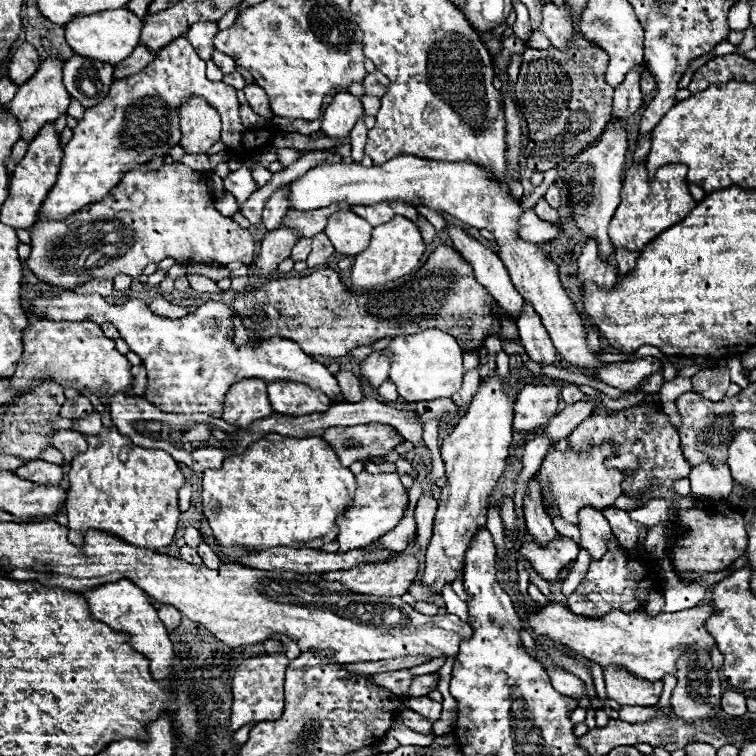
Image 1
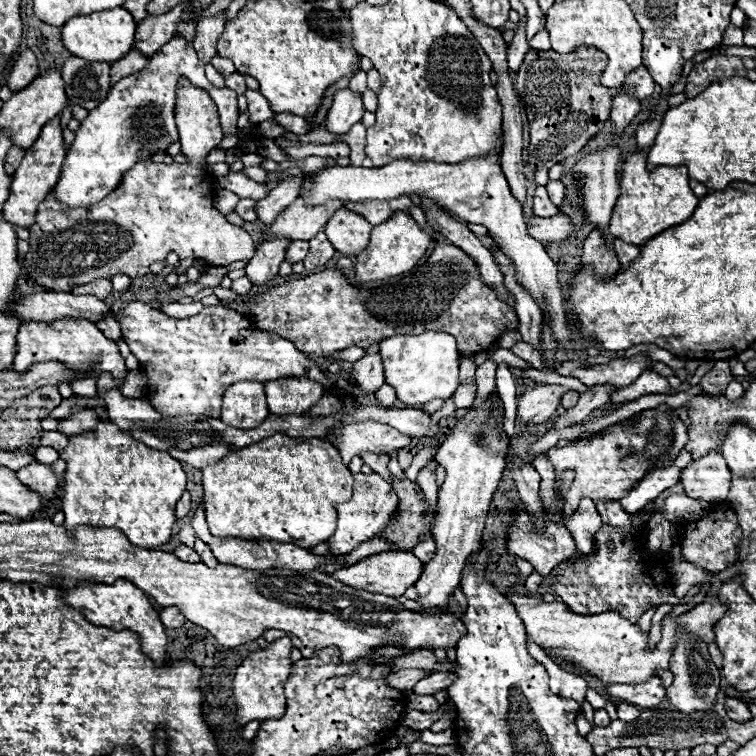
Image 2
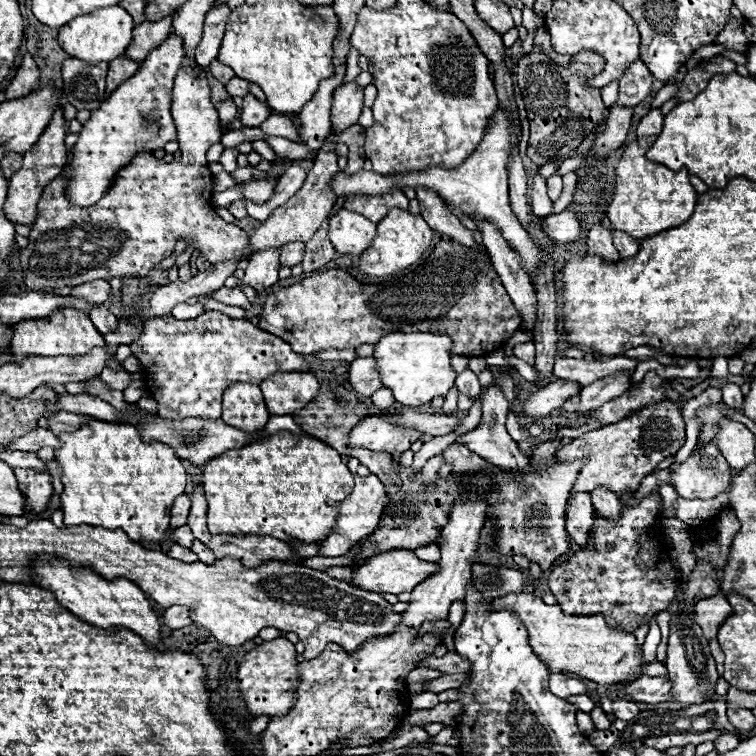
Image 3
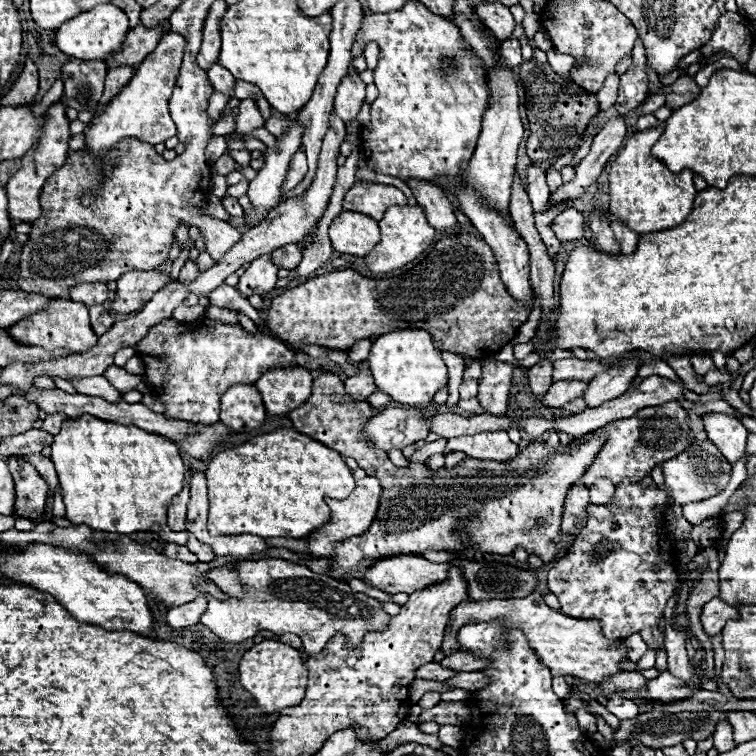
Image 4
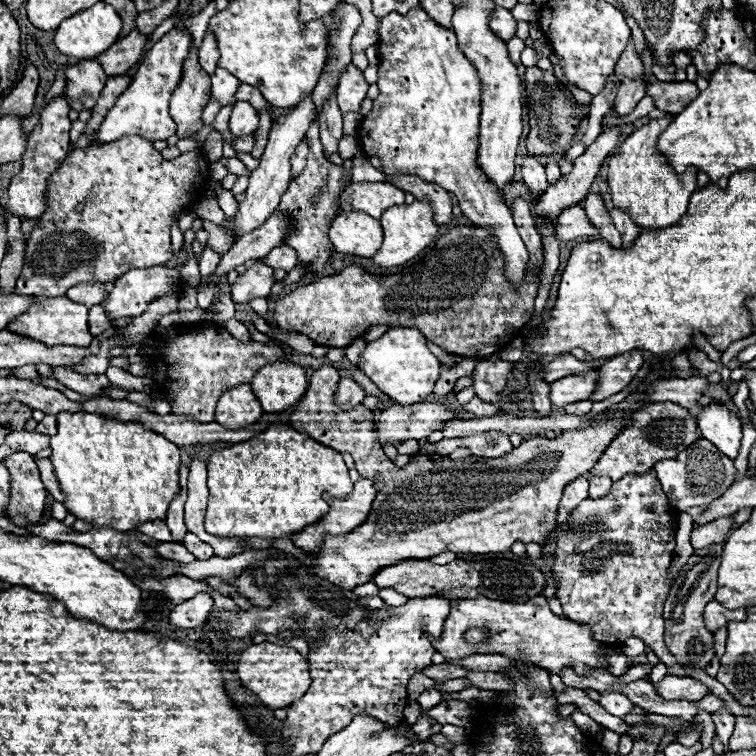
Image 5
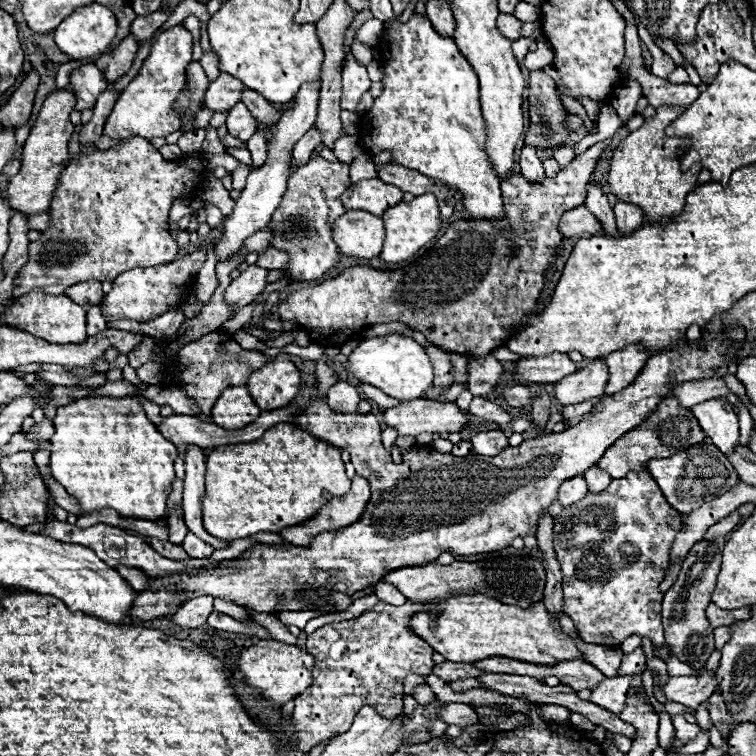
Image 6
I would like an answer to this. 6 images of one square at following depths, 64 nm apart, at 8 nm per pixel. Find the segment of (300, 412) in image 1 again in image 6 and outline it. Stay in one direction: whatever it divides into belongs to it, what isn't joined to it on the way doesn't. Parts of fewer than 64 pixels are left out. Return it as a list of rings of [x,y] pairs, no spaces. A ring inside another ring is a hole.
[[[276,358],[252,372],[246,386],[262,410],[276,410],[294,402],[302,374],[290,360]]]

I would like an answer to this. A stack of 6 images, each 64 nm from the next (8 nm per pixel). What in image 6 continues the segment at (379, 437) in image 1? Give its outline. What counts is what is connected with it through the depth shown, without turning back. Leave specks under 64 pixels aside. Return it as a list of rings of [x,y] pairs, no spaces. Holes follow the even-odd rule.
[[[424,398],[388,408],[382,414],[382,422],[388,428],[396,428],[398,436],[418,436],[422,432],[462,432],[470,426],[470,420],[456,404]]]

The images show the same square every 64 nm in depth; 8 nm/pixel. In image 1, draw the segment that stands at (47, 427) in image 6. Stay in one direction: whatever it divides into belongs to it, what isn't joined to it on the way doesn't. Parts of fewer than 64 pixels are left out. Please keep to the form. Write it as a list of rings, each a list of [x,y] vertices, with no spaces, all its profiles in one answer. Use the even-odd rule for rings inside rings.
[[[92,412],[90,416],[82,418],[82,420],[74,420],[74,426],[72,430],[80,430],[88,436],[96,436],[100,430],[102,430],[102,420],[100,420],[100,414],[98,412]]]

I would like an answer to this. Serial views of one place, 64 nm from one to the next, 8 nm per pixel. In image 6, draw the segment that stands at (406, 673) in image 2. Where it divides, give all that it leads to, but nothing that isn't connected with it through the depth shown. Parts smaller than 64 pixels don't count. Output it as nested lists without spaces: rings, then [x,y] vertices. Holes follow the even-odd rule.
[[[442,662],[442,664],[436,664],[430,674],[442,678],[444,682],[452,682],[452,680],[462,680],[462,678],[478,678],[482,674],[482,670],[474,668],[472,664]]]

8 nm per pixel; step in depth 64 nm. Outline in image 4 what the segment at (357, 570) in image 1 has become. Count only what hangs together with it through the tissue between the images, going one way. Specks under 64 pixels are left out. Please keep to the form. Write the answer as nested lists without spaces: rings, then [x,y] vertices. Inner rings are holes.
[[[394,554],[374,562],[374,566],[364,572],[362,582],[388,594],[412,594],[432,582],[442,582],[448,576],[448,570],[450,564],[428,562],[414,554]]]

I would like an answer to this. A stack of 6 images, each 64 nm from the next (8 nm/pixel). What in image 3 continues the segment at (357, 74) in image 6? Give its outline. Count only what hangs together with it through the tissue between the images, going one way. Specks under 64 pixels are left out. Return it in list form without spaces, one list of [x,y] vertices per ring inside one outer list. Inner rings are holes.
[[[356,82],[338,86],[332,100],[332,130],[334,132],[342,132],[358,122],[362,106],[364,106],[362,100],[364,100],[362,88],[356,86]]]

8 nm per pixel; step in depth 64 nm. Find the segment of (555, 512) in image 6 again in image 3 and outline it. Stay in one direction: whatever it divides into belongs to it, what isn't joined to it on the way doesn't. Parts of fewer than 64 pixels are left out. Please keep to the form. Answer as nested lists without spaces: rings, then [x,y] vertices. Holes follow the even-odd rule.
[[[588,492],[576,494],[566,508],[566,532],[580,548],[586,546],[594,520],[596,520],[596,514],[590,502],[590,494]]]

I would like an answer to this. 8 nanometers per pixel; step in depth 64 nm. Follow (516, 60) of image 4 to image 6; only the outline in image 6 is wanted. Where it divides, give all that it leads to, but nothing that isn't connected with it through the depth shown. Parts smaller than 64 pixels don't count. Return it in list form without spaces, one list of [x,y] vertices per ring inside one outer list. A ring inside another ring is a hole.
[[[518,38],[516,42],[512,42],[512,50],[514,50],[514,56],[516,56],[518,62],[522,62],[522,58],[526,56],[530,42],[532,42],[530,38]]]

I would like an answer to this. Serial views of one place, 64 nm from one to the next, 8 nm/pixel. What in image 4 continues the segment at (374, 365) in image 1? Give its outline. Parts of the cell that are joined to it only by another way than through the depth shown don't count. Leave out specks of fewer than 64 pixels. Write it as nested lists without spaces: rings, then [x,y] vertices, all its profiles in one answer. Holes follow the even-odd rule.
[[[366,360],[358,362],[356,364],[356,374],[346,378],[344,380],[344,388],[346,388],[346,394],[352,398],[352,400],[366,400],[372,392],[378,390],[374,378],[372,378],[372,372],[370,372],[370,366]]]

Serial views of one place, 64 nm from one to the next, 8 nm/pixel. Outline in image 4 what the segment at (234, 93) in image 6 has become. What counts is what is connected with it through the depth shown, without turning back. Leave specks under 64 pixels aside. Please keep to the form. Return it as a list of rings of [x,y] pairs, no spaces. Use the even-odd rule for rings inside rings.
[[[214,64],[210,70],[208,70],[208,76],[210,76],[210,82],[212,86],[218,90],[218,92],[224,92],[224,94],[230,94],[232,92],[232,86],[234,86],[234,80],[232,74],[228,70],[224,70],[224,66],[218,66]]]

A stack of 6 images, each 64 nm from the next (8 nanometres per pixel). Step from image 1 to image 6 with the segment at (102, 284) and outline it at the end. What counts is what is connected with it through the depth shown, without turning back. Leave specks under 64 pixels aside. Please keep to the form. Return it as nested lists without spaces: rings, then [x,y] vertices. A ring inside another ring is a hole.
[[[96,280],[74,284],[74,286],[70,286],[64,294],[66,294],[70,300],[74,300],[76,304],[84,306],[84,308],[96,306],[96,304],[100,304],[100,302],[102,302],[102,298],[104,298],[102,284],[100,284],[100,282],[96,282]]]

